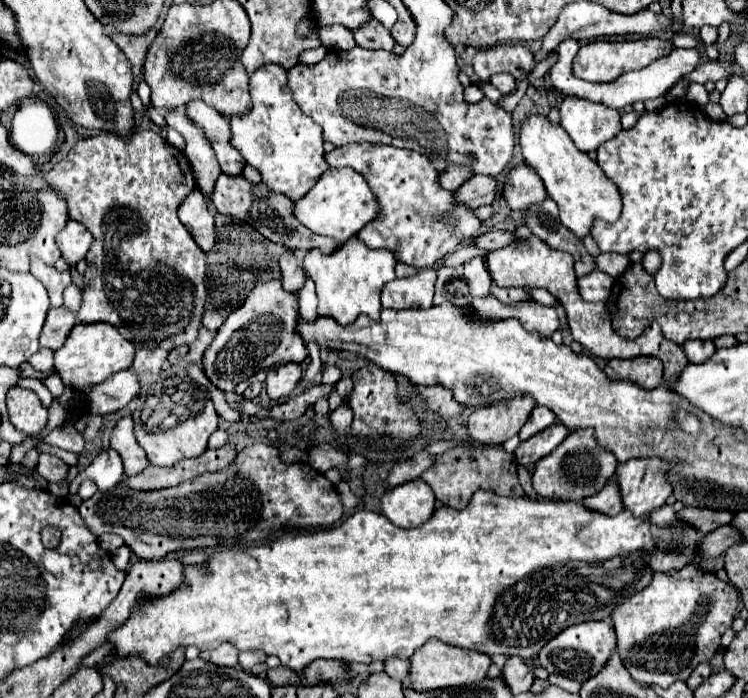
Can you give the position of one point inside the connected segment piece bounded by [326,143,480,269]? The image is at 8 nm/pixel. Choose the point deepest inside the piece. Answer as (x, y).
(418, 221)

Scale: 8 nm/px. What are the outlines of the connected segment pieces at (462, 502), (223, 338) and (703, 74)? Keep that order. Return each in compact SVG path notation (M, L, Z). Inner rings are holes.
M454 447L434 457L432 467L422 473L422 479L432 487L438 501L452 509L464 509L468 507L468 501L472 495L480 489L494 491L504 497L524 497L524 489L518 483L516 475L516 459L514 455L506 453L502 447L482 447L482 449L464 449Z
M280 279L260 281L242 307L238 307L218 329L216 339L204 353L204 373L220 391L232 391L240 381L246 381L260 369L270 369L280 363L302 363L308 359L304 341L296 337L298 297L282 287Z
M708 61L708 63L702 63L702 65L698 65L688 77L684 77L684 81L690 81L690 83L706 83L706 81L712 81L712 83L716 83L716 81L720 81L720 79L724 79L724 81L730 81L730 73L722 67L722 65L718 65L718 63L714 63L714 61Z

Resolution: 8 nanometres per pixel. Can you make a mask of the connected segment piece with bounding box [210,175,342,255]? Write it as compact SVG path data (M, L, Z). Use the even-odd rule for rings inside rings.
M220 175L220 179L216 181L216 187L214 187L214 193L210 195L210 201L214 203L218 213L222 213L230 219L248 221L266 239L270 239L274 243L280 243L280 245L288 247L290 251L320 249L320 253L328 255L328 253L334 253L336 247L342 245L338 241L332 241L330 237L320 237L316 233L312 233L308 227L300 225L300 221L296 221L296 215L292 213L292 201L288 197L280 195L280 193L274 193L274 191L266 189L266 185L262 185L262 183L250 187L250 183L244 177Z

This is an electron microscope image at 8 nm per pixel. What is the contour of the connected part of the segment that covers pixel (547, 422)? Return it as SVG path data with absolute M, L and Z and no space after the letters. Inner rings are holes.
M536 405L536 407L532 409L532 413L530 413L530 417L528 417L528 421L526 421L526 425L524 425L522 431L518 433L520 441L528 441L532 435L536 435L536 433L540 433L542 429L550 427L554 421L556 421L556 417L554 417L554 413L552 413L548 407Z

